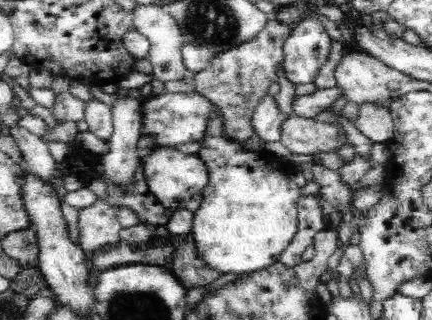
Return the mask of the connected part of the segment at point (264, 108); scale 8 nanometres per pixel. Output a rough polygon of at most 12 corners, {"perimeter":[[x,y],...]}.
{"perimeter":[[268,92],[252,116],[254,134],[280,141],[283,119]]}

